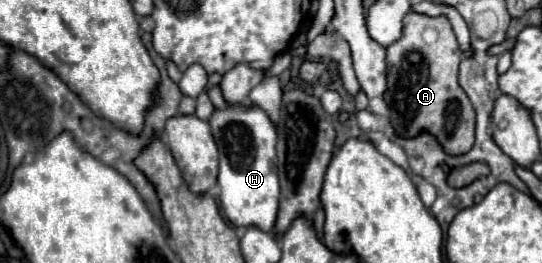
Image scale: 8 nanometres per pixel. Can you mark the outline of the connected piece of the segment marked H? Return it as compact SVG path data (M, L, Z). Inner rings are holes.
M227 105L223 111L215 111L209 119L215 143L219 147L219 199L225 217L235 227L257 225L265 233L273 231L279 209L279 177L275 143L277 131L261 107L245 109L241 105Z

